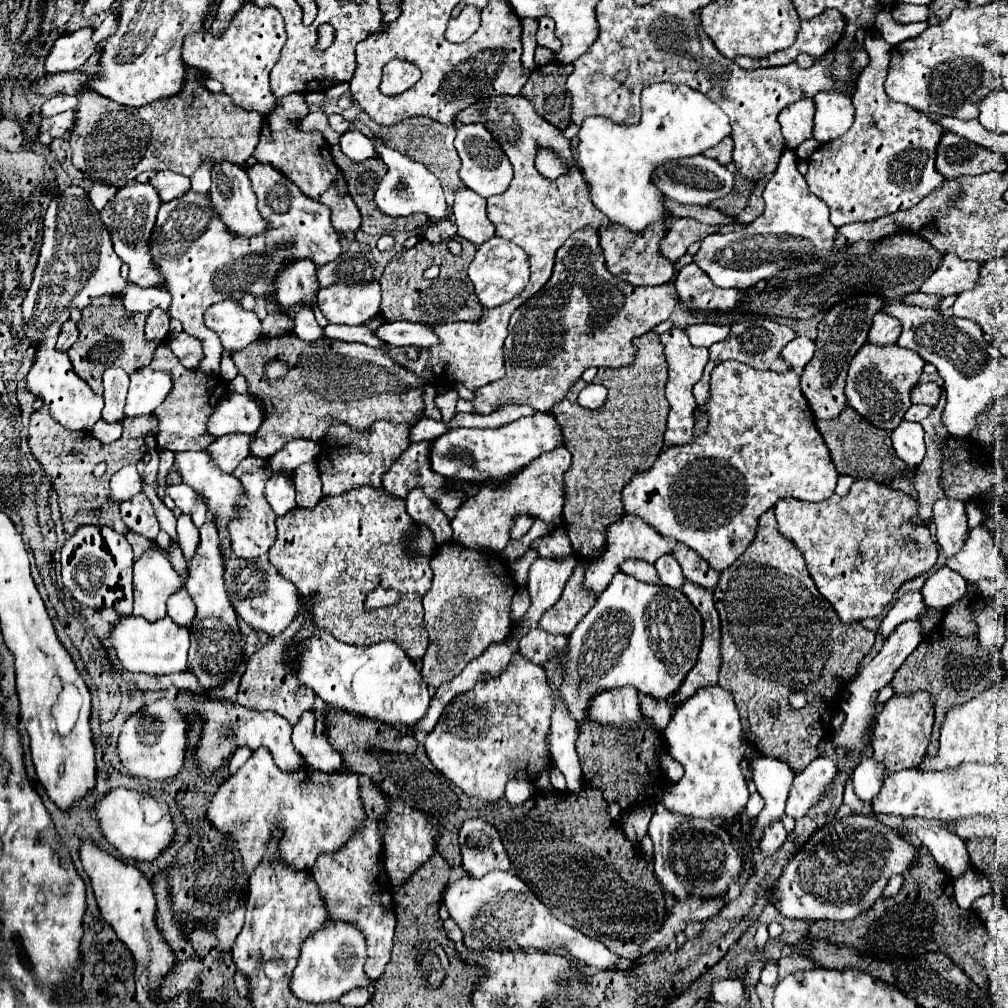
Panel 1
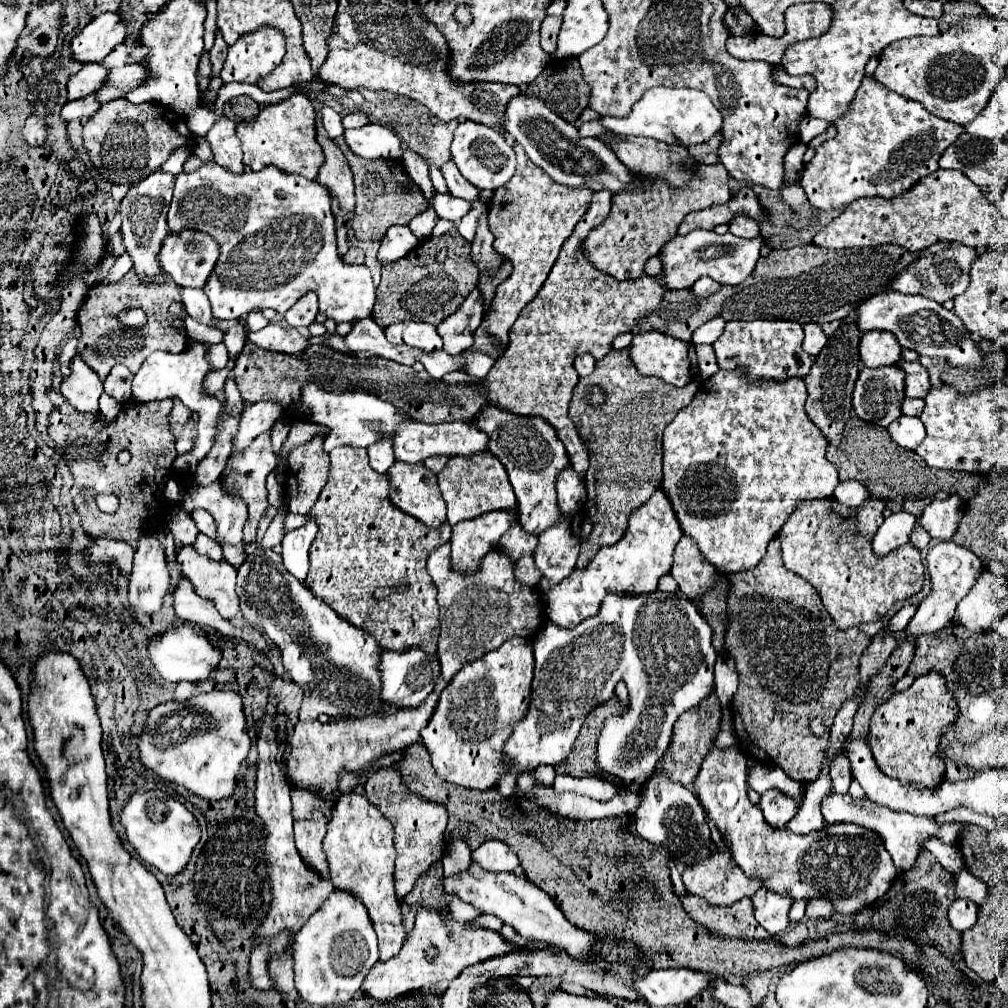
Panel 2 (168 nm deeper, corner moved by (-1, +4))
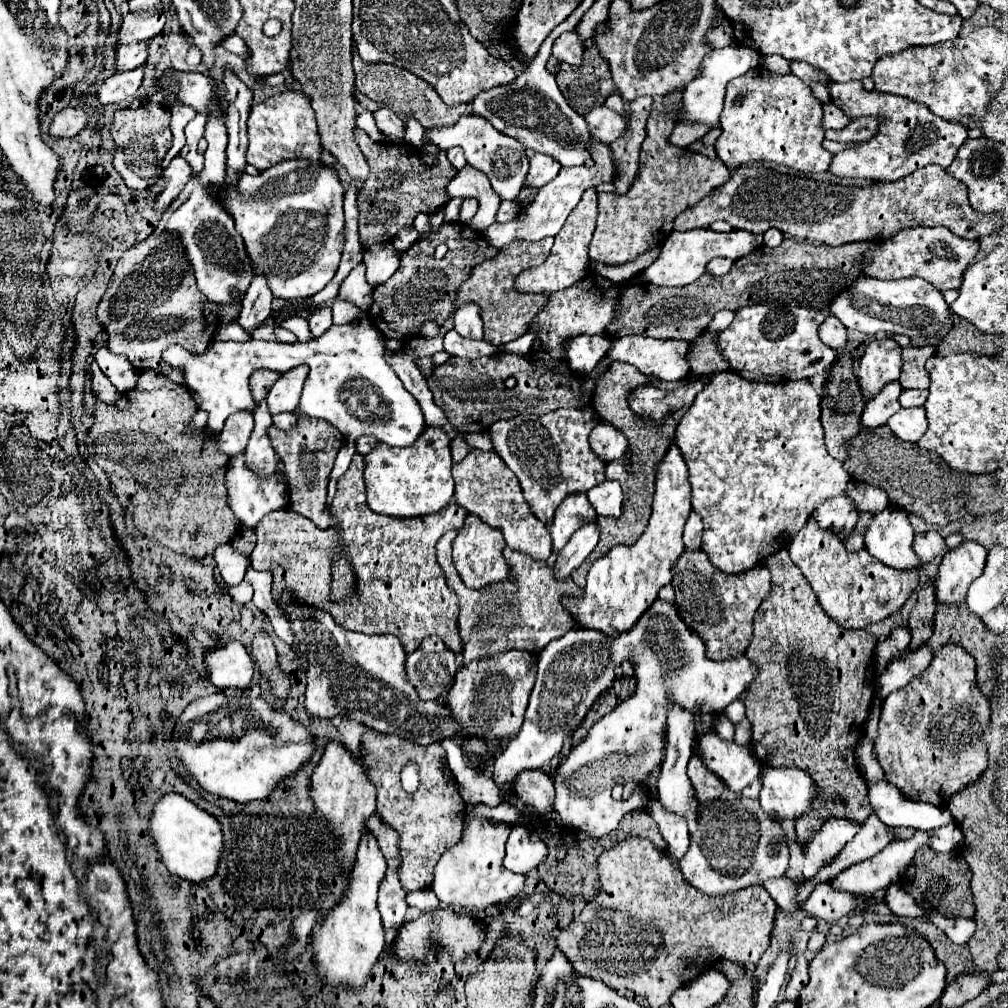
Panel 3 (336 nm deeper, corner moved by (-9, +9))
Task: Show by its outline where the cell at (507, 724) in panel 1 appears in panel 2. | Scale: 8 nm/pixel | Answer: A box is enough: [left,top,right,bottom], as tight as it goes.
[420,637,534,791]

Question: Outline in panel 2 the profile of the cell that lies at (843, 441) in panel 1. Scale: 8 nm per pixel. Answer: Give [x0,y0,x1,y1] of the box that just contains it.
[826,417,982,501]

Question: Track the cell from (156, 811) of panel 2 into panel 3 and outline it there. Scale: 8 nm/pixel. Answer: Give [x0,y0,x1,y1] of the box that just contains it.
[150,794,224,882]

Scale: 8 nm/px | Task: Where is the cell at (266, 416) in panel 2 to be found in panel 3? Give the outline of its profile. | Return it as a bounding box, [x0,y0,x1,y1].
[266,366,308,414]

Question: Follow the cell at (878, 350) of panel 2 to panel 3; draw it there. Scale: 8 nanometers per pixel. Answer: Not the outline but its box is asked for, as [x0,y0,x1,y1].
[858,338,902,400]

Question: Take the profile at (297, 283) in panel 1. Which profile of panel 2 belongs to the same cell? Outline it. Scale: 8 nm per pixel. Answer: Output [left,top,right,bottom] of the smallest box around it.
[284,293,318,327]

